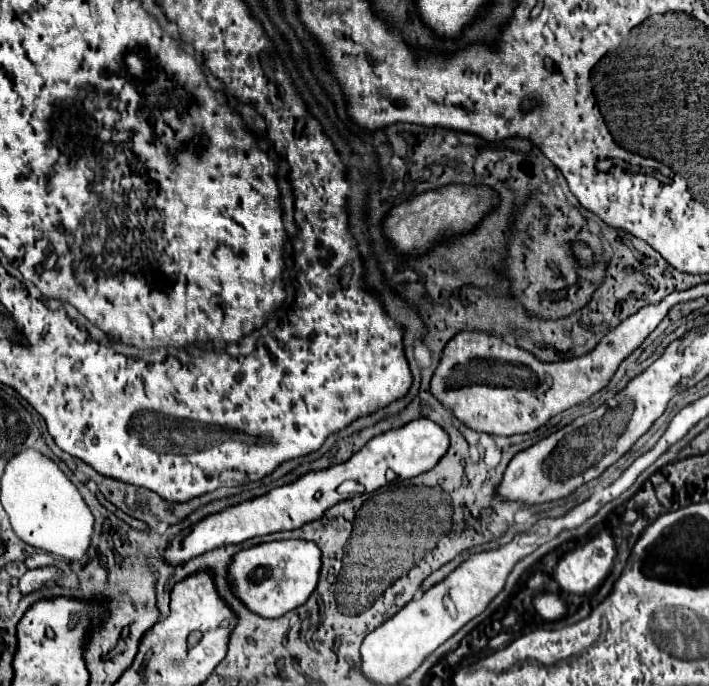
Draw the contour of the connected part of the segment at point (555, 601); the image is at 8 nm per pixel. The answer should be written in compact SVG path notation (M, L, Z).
M537 593L533 597L533 607L547 621L561 619L567 613L567 605L559 593Z

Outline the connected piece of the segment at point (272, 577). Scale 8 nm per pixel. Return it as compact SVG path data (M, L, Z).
M289 539L261 543L239 551L229 567L231 587L235 595L261 617L281 617L287 611L301 607L315 591L321 571L321 551L317 543Z

